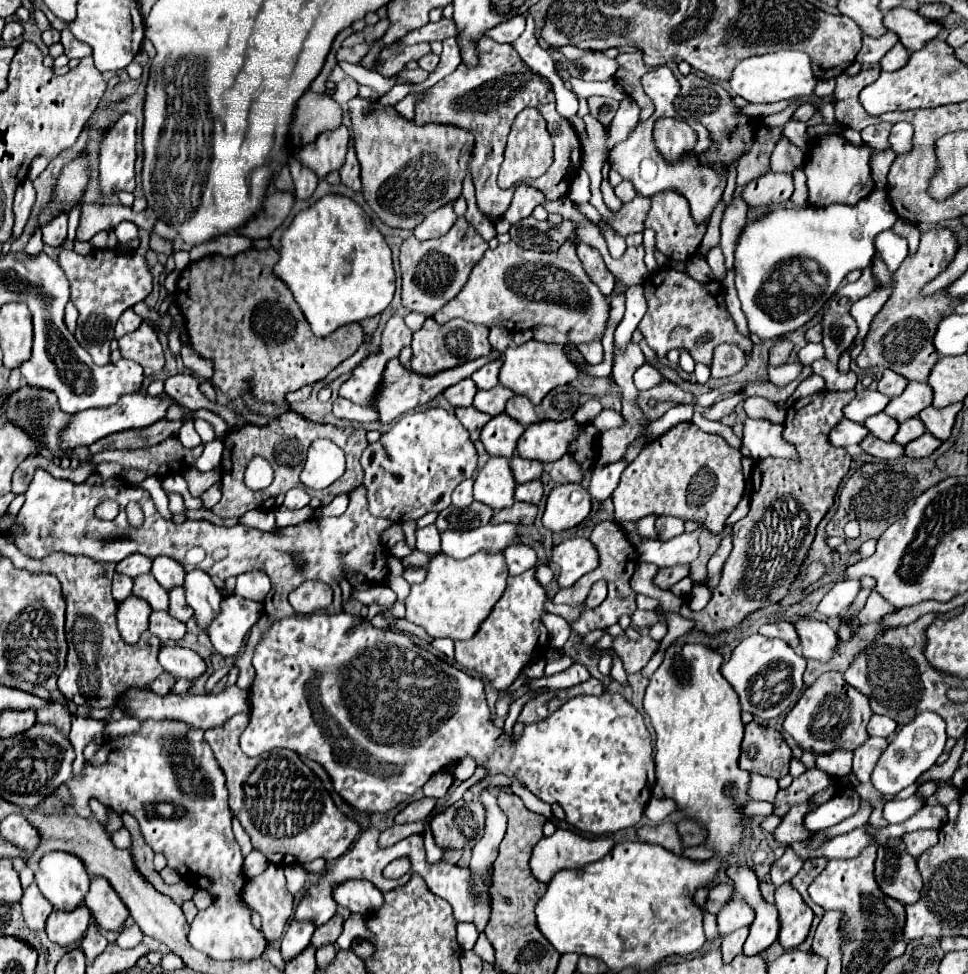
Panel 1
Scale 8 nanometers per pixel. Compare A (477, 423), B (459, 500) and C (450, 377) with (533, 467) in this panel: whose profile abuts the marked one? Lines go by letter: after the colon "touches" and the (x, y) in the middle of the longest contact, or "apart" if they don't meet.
A: apart
B: apart
C: apart

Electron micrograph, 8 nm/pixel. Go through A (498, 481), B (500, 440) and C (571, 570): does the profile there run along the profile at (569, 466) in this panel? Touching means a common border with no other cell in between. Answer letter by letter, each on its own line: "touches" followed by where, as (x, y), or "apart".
A: apart
B: apart
C: apart

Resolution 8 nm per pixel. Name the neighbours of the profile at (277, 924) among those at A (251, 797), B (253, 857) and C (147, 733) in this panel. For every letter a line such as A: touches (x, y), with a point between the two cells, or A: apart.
A: touches (276, 865)
B: touches (260, 872)
C: touches (243, 897)

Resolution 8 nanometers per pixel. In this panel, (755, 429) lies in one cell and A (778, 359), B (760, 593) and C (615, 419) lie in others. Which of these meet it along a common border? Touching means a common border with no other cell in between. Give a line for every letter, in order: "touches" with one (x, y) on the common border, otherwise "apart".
A: apart
B: touches (783, 457)
C: apart

